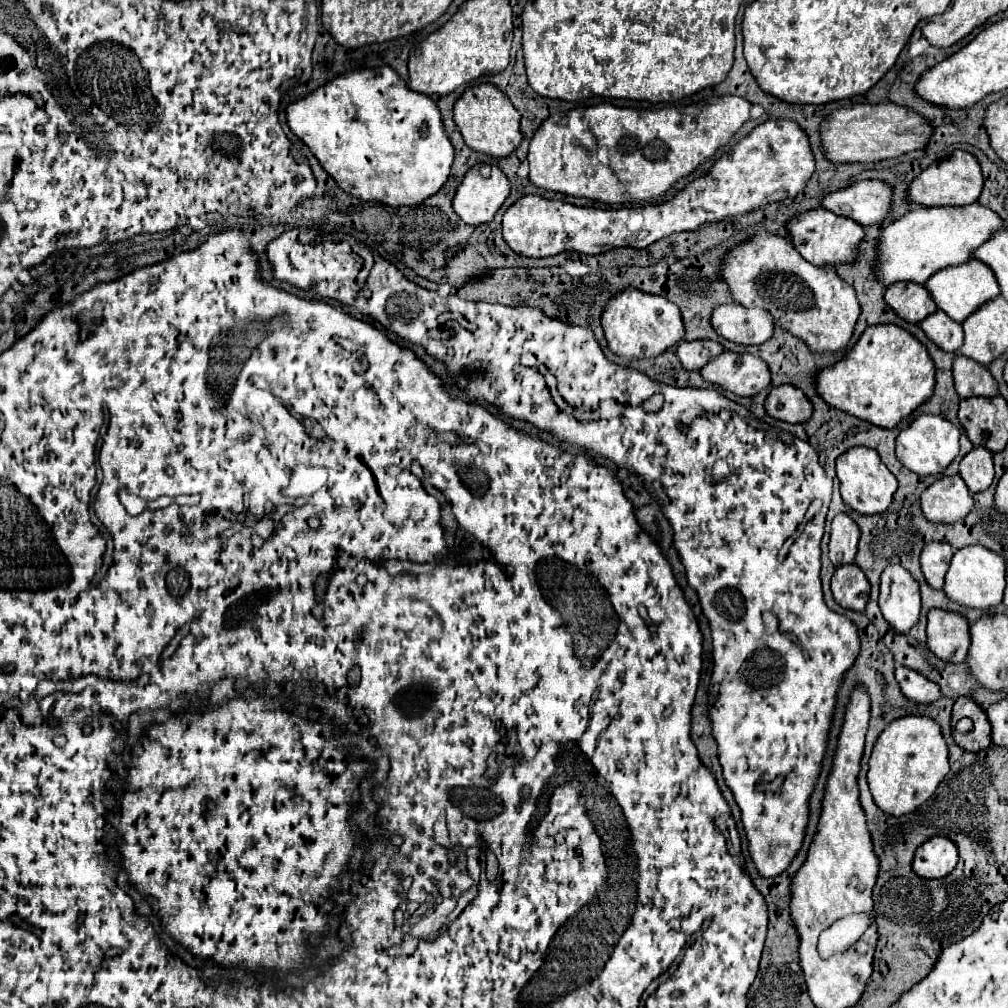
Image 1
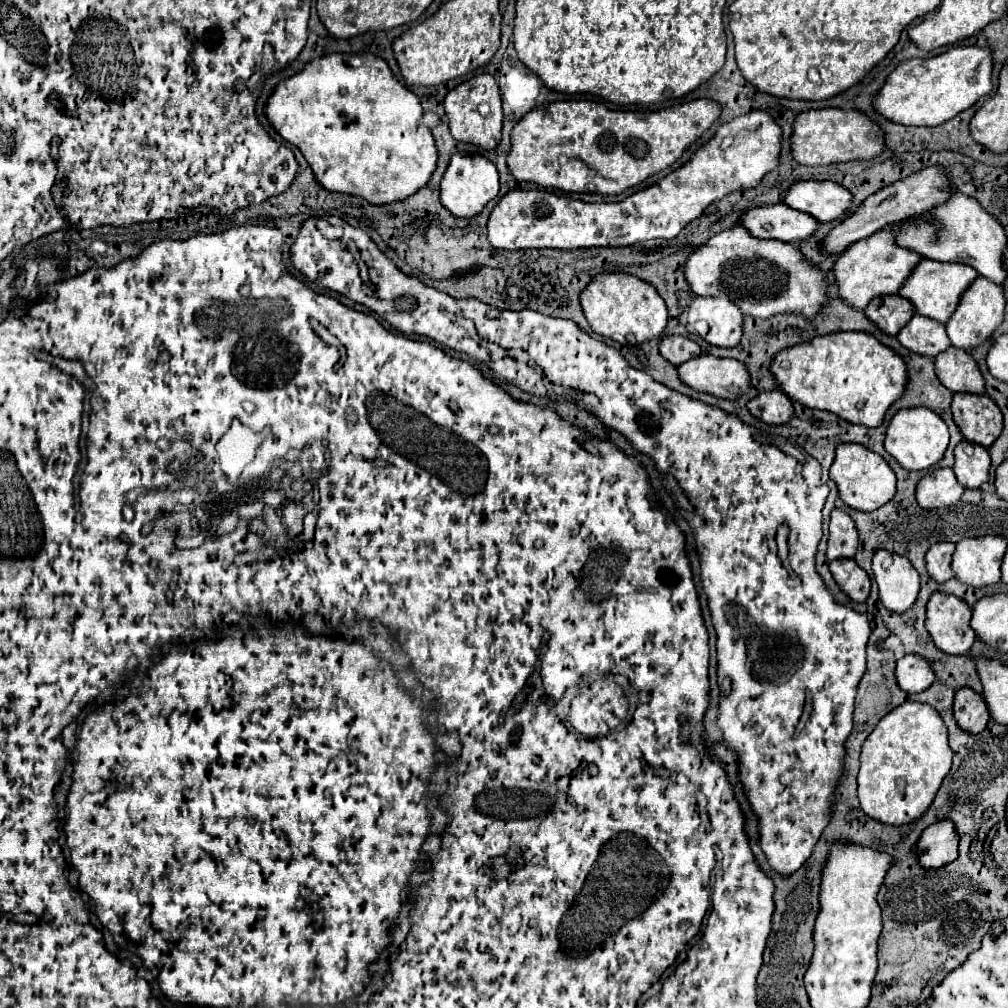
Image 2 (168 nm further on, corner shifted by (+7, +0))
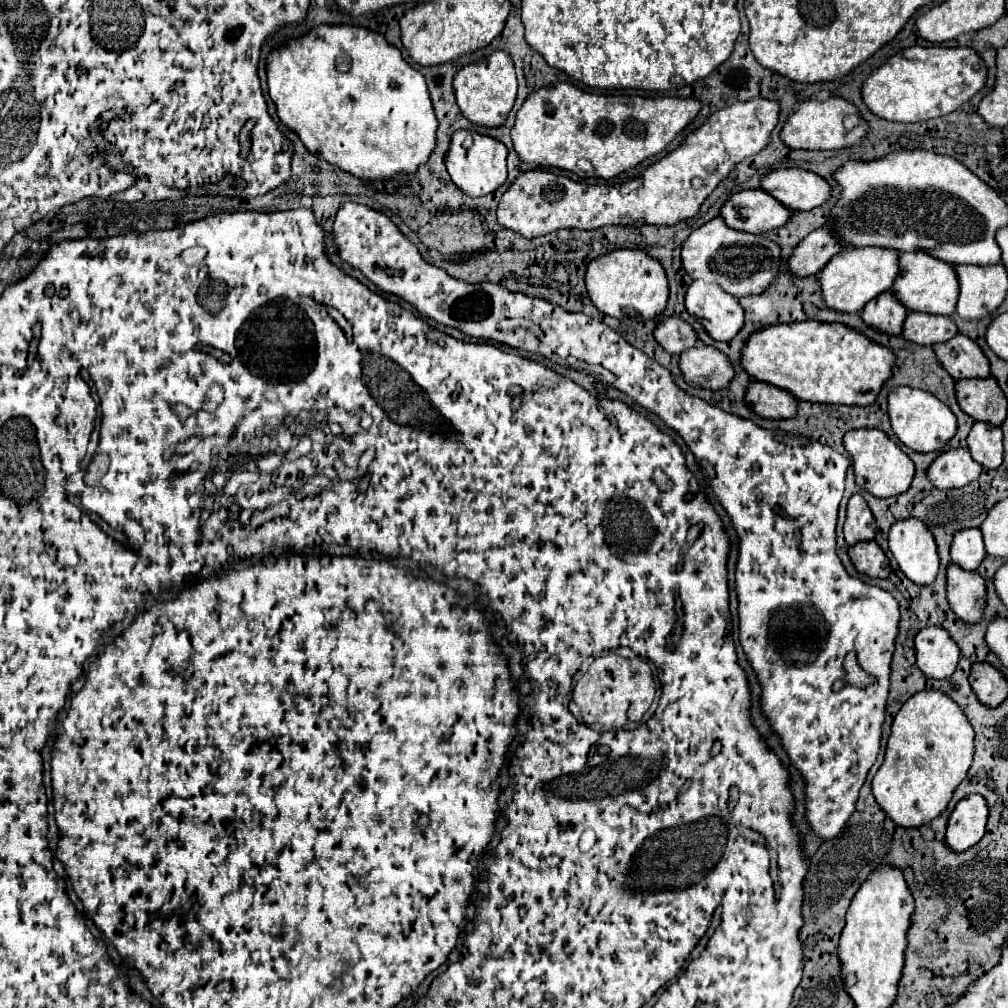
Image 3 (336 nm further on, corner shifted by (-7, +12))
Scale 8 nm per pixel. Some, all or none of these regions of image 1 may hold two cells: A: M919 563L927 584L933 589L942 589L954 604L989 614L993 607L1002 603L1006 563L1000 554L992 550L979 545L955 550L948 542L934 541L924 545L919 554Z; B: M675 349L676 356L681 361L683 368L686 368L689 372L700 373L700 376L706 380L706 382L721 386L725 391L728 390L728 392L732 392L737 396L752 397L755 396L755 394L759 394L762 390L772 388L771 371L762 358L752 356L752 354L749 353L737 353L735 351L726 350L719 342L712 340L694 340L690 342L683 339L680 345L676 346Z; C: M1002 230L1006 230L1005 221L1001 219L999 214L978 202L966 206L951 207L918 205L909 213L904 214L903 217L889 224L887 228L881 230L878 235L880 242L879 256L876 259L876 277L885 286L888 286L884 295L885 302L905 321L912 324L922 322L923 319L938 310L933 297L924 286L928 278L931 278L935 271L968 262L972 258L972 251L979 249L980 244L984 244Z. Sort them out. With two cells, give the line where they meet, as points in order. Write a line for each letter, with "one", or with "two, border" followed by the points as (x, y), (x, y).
A: two, border (955, 550), (944, 573), (942, 588)
B: two, border (725, 350), (709, 361), (700, 372)
C: two, border (923, 285), (913, 281), (894, 281), (888, 287)

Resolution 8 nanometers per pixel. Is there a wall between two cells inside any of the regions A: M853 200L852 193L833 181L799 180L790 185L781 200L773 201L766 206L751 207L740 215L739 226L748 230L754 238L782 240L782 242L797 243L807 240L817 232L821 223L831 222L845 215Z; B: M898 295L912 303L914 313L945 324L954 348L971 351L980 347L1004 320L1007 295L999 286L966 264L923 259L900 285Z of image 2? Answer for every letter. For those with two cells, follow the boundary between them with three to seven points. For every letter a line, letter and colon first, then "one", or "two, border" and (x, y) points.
A: two, border (779, 201), (798, 211), (808, 213), (820, 223)
B: two, border (979, 275), (965, 288), (945, 325)

